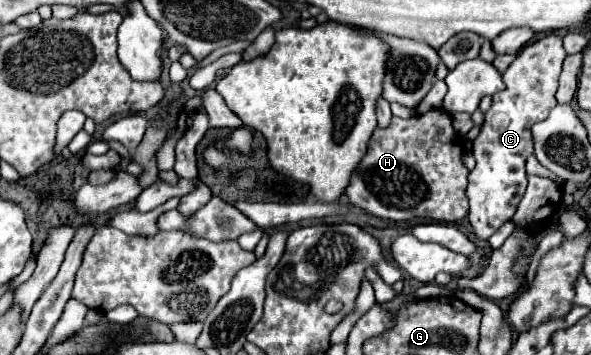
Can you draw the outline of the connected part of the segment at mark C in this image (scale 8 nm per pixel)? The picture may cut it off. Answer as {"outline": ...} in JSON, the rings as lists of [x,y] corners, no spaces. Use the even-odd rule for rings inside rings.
{"outline":[[[551,35],[525,45],[517,59],[503,73],[505,91],[493,97],[489,111],[477,139],[473,141],[475,169],[469,173],[467,199],[469,199],[469,221],[477,239],[489,239],[505,221],[509,221],[527,189],[525,161],[533,155],[533,133],[531,127],[537,121],[549,117],[549,111],[557,105],[555,93],[559,85],[559,73],[565,59],[561,37]]]}

